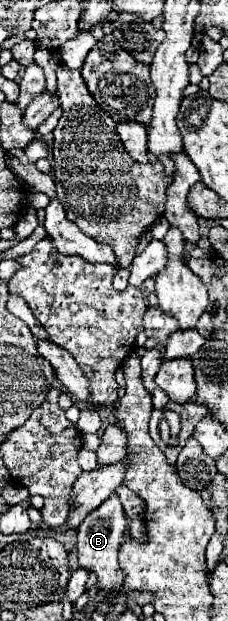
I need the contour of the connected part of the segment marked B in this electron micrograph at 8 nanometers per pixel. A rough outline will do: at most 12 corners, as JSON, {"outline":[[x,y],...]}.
{"outline":[[117,493],[77,529],[79,565],[115,601],[129,519]]}

